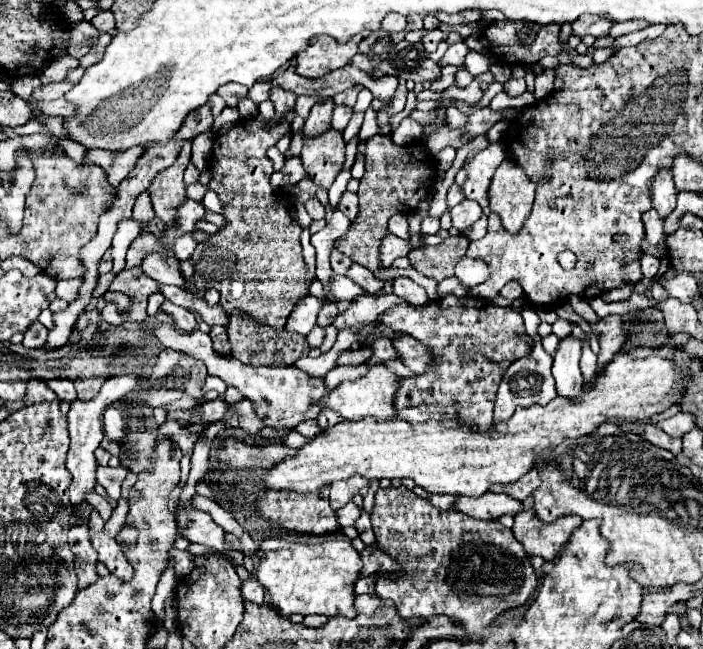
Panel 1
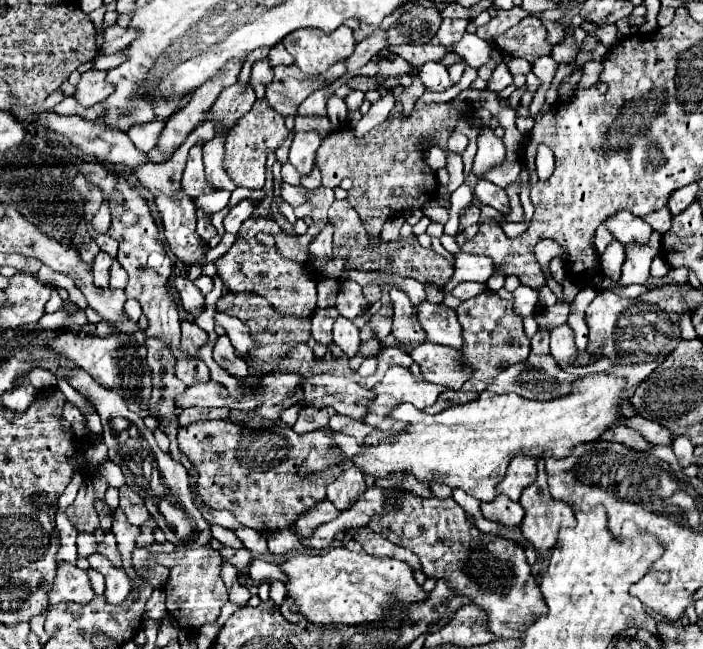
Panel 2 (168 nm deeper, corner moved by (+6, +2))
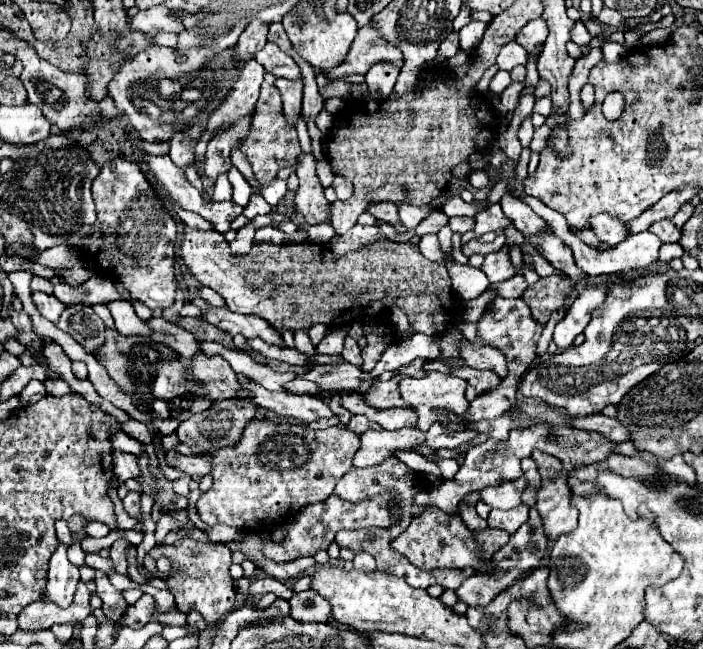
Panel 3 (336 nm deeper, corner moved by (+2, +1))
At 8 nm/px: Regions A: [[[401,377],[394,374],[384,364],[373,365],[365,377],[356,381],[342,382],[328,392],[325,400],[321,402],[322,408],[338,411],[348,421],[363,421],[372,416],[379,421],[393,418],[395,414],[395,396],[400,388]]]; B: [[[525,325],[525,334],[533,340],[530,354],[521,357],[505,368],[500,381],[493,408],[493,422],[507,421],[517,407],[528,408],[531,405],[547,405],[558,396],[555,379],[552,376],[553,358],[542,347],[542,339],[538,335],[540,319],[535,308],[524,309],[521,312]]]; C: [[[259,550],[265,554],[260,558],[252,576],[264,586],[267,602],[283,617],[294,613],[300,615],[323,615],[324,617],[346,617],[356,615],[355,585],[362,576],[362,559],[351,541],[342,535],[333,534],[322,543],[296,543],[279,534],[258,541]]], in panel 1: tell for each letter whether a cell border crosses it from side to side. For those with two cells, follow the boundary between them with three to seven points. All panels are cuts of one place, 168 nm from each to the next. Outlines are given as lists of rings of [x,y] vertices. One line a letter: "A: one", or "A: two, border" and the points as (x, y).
A: one
B: one
C: one

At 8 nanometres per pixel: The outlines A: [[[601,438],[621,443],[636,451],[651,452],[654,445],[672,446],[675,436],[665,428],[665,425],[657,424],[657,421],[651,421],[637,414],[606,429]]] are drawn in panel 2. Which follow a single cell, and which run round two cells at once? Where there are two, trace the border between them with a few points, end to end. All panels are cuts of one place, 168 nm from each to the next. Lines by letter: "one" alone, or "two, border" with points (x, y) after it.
A: two, border (622, 422), (638, 432), (654, 444)

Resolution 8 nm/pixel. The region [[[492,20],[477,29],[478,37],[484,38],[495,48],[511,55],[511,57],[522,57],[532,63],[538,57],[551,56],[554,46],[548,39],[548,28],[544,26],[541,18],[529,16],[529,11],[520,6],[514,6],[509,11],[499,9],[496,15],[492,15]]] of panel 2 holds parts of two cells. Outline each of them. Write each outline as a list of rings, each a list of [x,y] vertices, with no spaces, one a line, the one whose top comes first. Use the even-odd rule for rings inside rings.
[[[514,6],[509,11],[499,9],[496,15],[492,15],[492,20],[489,23],[478,27],[477,35],[493,44],[493,37],[506,32],[527,16],[529,16],[529,11],[522,9],[520,6]]]
[[[527,16],[501,35],[493,37],[493,46],[532,63],[538,57],[551,56],[554,46],[548,39],[548,28],[541,18]]]

